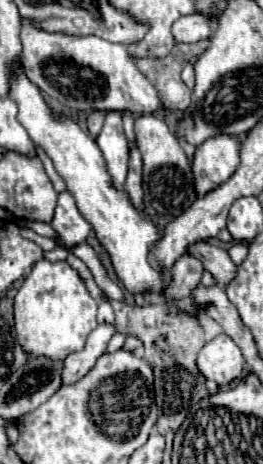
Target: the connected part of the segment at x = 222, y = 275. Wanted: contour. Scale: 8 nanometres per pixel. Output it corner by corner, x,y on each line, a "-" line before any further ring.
197,242
197,244
189,246
189,254
203,262
205,270
209,270
213,274
215,282
221,288
225,288
237,276
237,264
233,264
227,250
223,250
223,248
211,246
207,242

